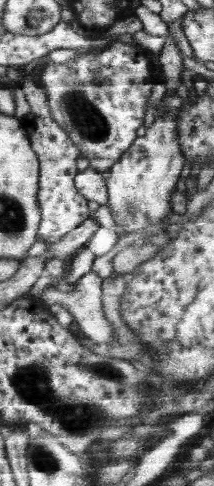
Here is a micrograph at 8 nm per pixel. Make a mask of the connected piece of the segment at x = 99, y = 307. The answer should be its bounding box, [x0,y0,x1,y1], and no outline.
[39,272,114,345]

